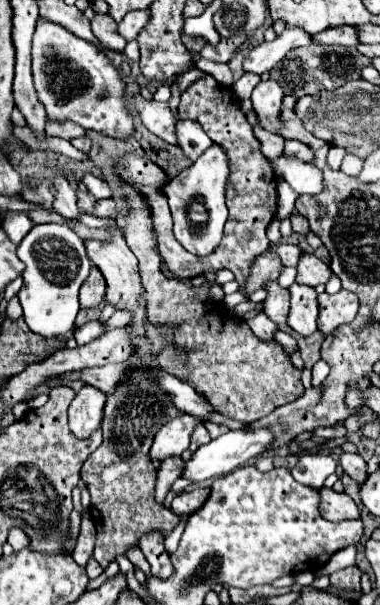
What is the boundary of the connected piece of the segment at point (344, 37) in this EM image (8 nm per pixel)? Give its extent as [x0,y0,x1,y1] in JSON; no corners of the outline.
[312,27,358,47]

